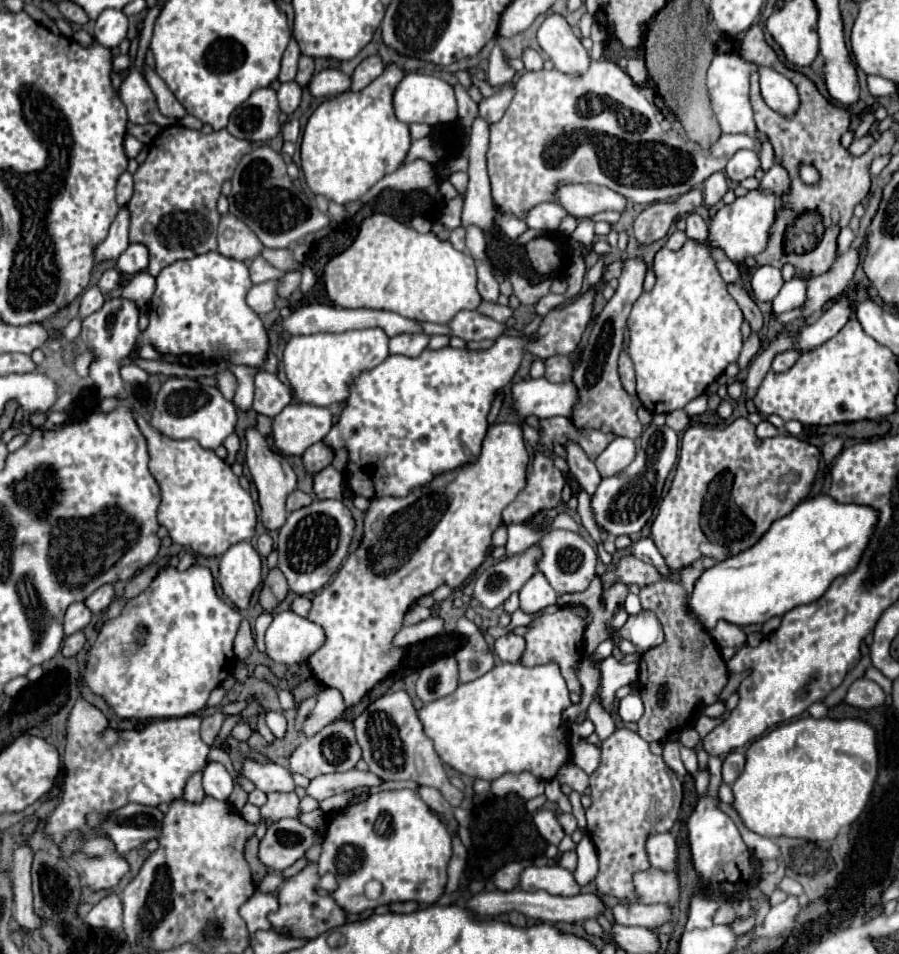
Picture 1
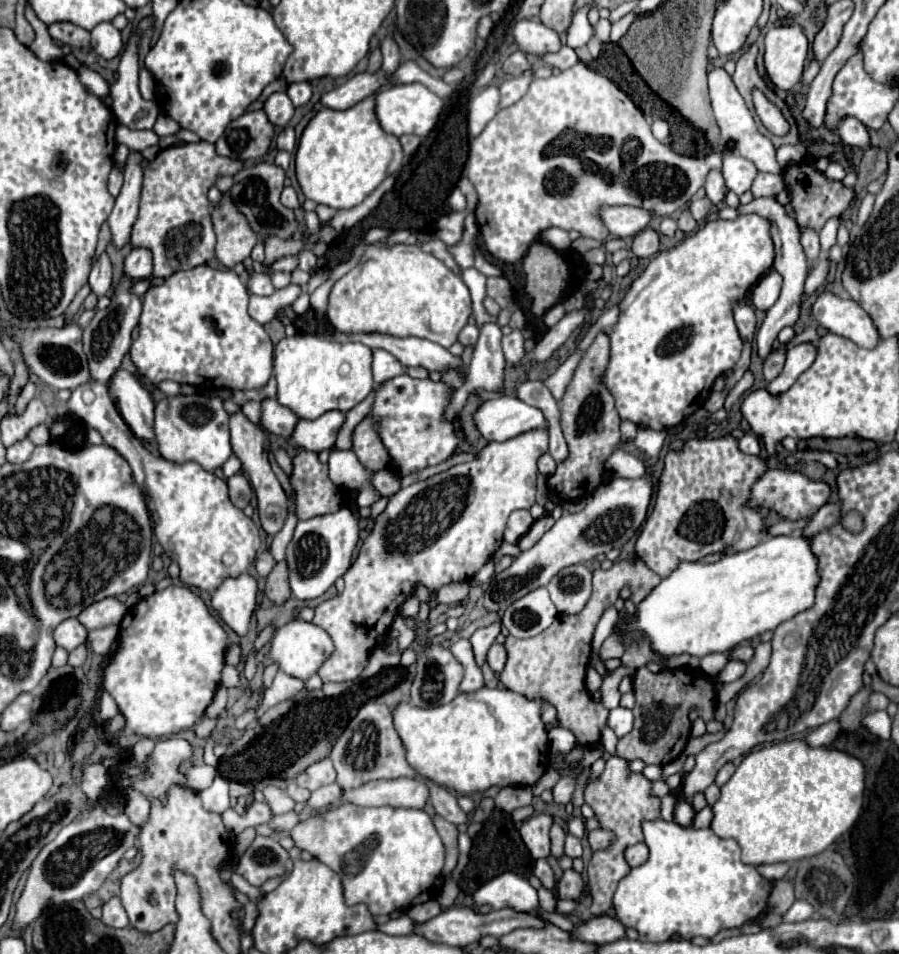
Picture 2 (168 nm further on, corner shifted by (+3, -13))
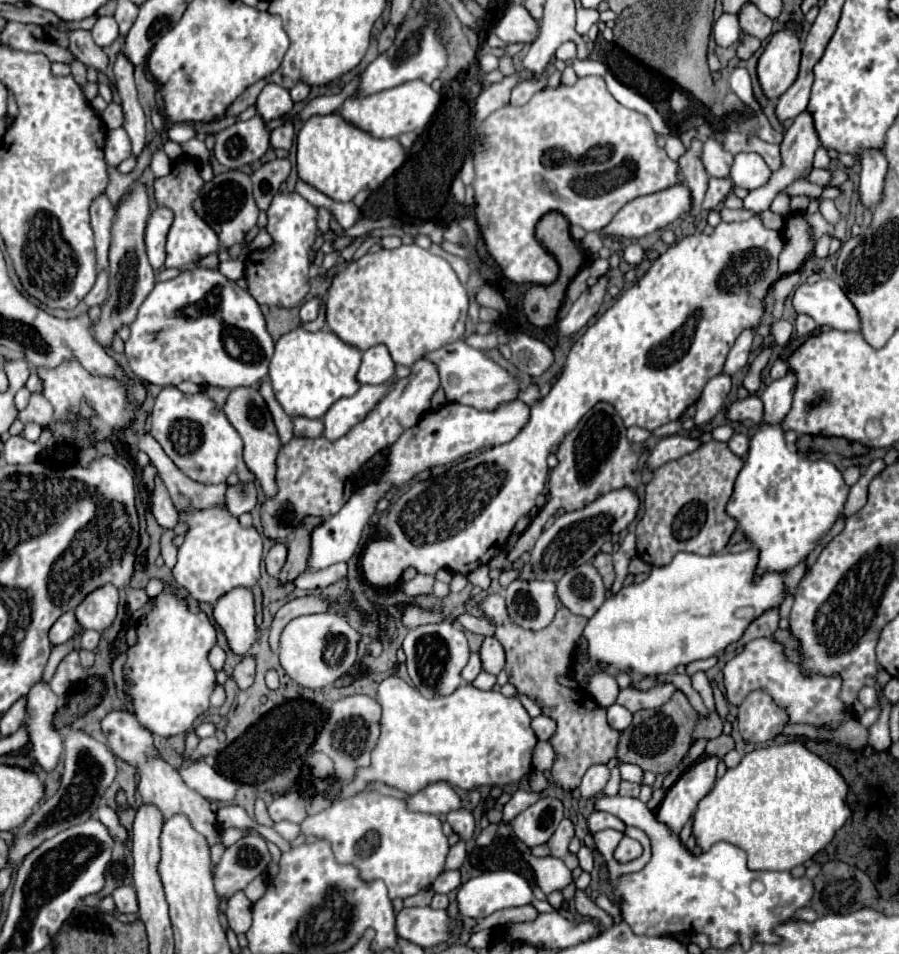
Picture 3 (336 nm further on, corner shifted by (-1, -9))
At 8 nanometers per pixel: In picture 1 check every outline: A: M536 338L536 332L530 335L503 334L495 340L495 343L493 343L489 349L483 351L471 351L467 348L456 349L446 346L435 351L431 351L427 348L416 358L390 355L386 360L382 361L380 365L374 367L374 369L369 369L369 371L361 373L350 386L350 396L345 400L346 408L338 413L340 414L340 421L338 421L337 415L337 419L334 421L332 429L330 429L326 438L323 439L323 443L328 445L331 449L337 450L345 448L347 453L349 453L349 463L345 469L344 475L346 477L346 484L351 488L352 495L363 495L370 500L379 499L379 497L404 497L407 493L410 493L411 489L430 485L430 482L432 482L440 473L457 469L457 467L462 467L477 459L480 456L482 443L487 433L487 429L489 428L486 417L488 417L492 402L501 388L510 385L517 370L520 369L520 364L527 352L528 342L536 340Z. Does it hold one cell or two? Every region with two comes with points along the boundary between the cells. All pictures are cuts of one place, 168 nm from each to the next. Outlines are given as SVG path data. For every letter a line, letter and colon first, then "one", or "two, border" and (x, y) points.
A: one

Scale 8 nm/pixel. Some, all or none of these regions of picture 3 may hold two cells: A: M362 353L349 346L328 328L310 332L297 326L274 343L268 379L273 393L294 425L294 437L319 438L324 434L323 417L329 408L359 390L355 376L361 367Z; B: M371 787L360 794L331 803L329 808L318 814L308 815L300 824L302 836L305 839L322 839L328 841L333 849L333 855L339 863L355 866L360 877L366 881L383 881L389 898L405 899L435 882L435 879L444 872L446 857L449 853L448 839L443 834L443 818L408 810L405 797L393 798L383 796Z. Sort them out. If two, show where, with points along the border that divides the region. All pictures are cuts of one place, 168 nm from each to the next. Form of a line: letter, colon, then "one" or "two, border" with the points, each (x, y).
A: two, border (292, 419), (299, 415), (321, 419)
B: one

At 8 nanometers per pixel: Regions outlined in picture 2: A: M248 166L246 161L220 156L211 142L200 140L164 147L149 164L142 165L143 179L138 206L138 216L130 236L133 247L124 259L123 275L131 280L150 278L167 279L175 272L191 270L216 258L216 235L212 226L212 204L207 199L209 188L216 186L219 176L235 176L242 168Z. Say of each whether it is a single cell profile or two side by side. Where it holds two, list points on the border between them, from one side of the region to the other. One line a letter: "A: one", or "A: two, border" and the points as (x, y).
A: two, border (133, 248), (145, 247), (150, 252), (152, 277)

